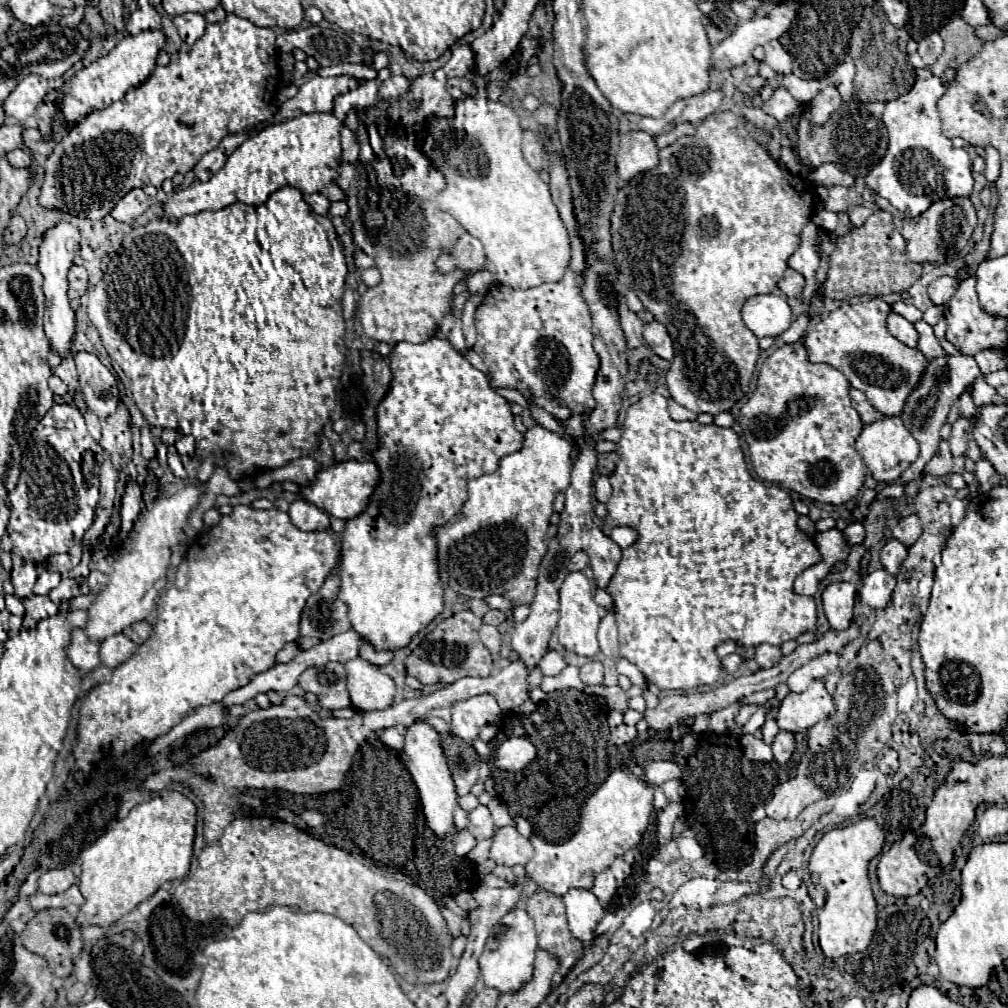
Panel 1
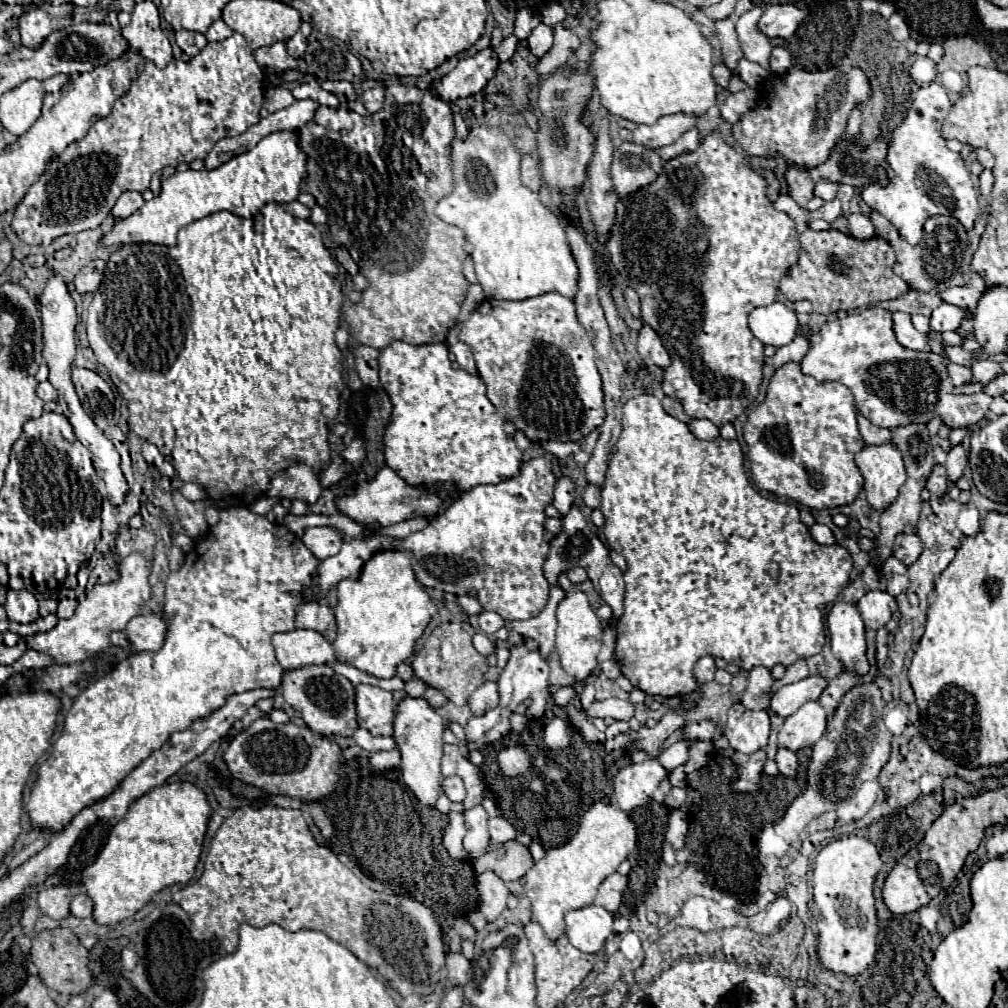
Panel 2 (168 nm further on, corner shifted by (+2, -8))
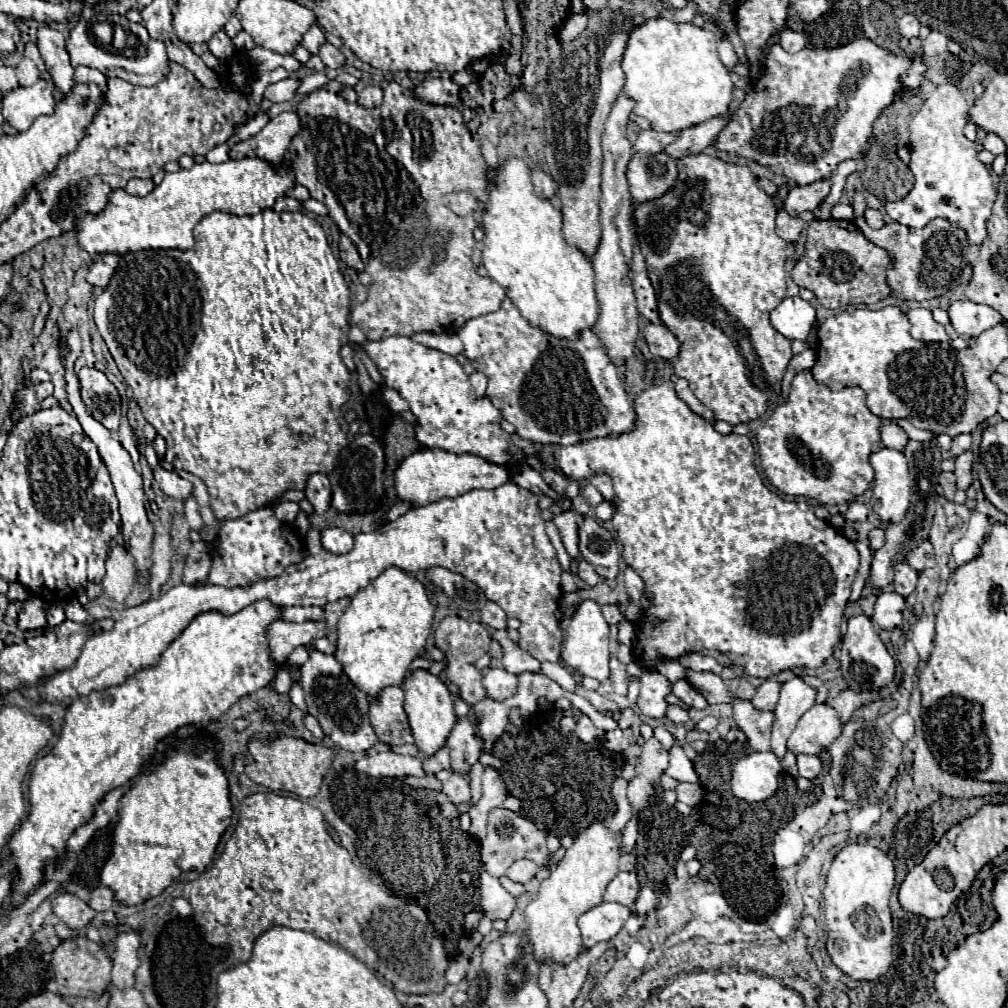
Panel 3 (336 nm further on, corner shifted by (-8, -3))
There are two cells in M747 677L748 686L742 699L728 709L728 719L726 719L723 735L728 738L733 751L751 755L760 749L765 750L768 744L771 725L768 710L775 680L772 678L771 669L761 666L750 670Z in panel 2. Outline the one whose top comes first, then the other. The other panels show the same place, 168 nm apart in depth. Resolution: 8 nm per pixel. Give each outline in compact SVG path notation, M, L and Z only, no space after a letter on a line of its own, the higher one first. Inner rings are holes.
M754 667L748 672L748 681L744 695L739 703L751 710L769 710L771 690L775 680L772 678L771 669Z
M738 702L727 713L723 735L728 738L733 751L751 755L766 749L771 725L768 710L746 709Z

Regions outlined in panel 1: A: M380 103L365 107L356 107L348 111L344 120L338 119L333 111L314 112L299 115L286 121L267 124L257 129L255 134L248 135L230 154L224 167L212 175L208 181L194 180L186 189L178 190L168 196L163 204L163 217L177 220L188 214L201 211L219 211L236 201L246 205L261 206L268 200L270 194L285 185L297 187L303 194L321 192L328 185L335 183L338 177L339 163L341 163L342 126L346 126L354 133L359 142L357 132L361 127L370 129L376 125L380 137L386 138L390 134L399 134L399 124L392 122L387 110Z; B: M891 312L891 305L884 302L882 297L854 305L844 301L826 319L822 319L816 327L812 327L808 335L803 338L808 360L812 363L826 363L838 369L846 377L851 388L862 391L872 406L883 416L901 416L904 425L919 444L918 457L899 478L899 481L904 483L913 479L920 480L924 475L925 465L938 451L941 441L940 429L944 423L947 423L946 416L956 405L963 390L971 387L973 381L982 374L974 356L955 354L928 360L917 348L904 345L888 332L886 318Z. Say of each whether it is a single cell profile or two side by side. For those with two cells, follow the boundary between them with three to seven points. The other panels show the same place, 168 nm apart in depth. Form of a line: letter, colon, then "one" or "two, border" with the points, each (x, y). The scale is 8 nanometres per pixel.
A: one
B: two, border (929, 360), (922, 369), (917, 385), (905, 399), (901, 408), (901, 415)

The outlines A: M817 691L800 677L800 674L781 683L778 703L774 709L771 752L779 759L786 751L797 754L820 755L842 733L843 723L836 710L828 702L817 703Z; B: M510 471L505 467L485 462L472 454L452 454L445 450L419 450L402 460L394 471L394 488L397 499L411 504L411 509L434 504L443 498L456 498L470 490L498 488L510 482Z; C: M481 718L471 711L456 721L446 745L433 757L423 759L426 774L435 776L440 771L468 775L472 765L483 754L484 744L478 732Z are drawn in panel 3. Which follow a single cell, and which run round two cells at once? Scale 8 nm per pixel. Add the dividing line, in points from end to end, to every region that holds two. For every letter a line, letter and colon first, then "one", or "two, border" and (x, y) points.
A: two, border (816, 703), (797, 720), (787, 737), (787, 750)
B: one
C: two, border (445, 747), (449, 749), (452, 771)

